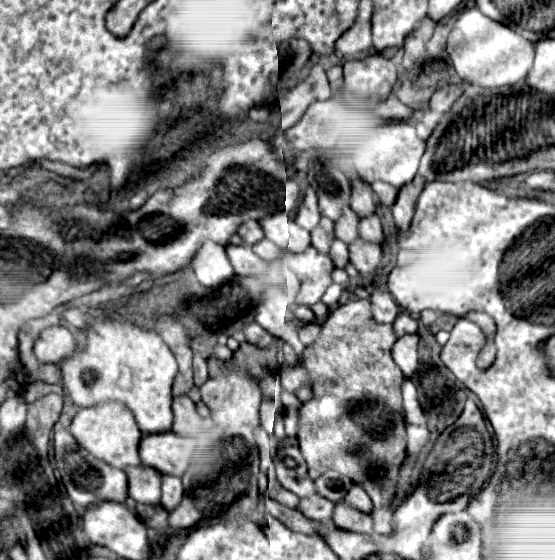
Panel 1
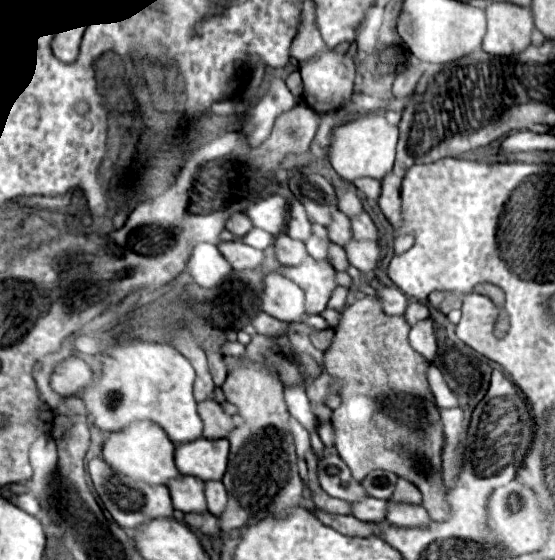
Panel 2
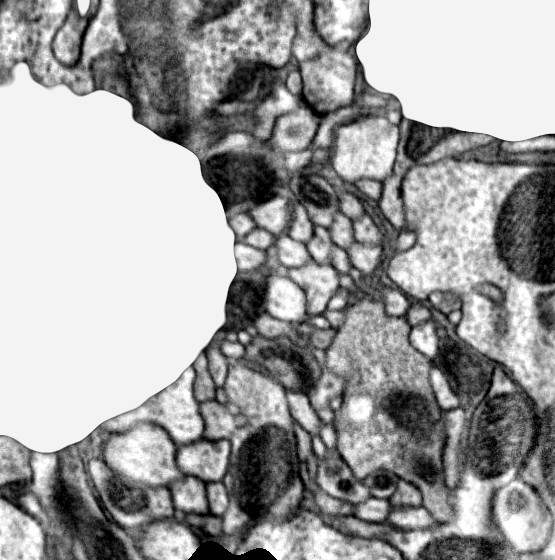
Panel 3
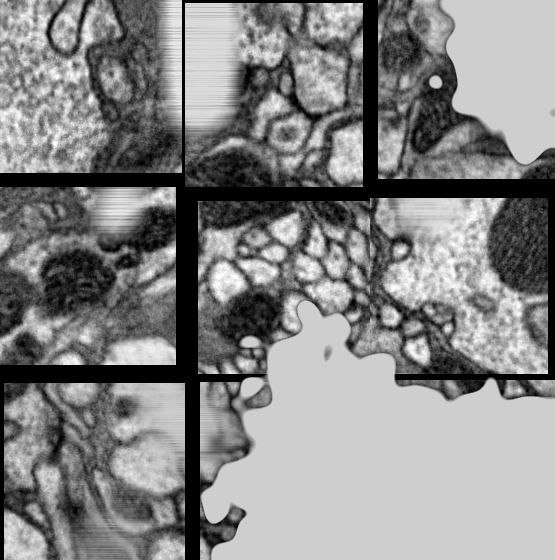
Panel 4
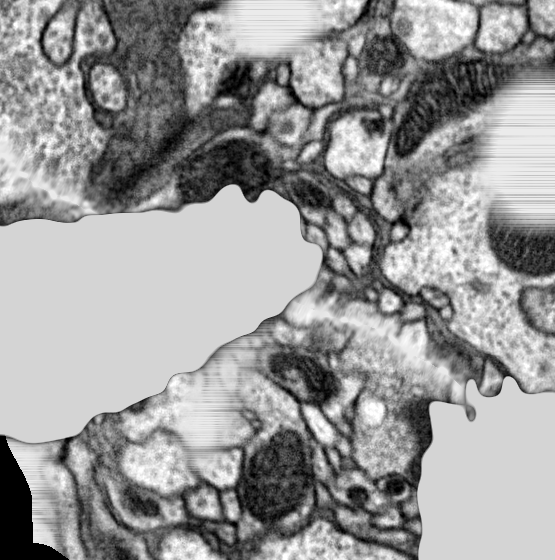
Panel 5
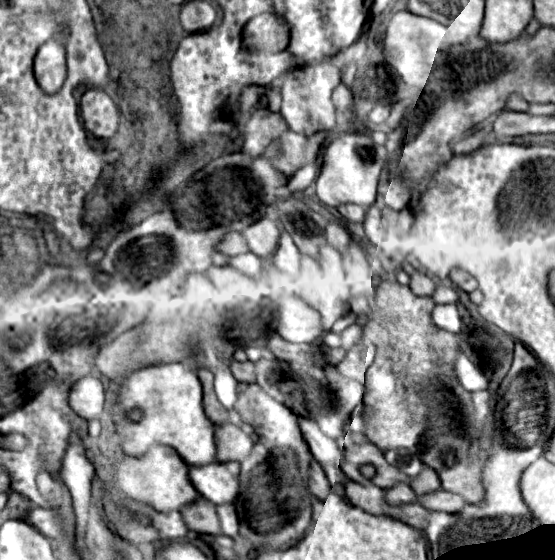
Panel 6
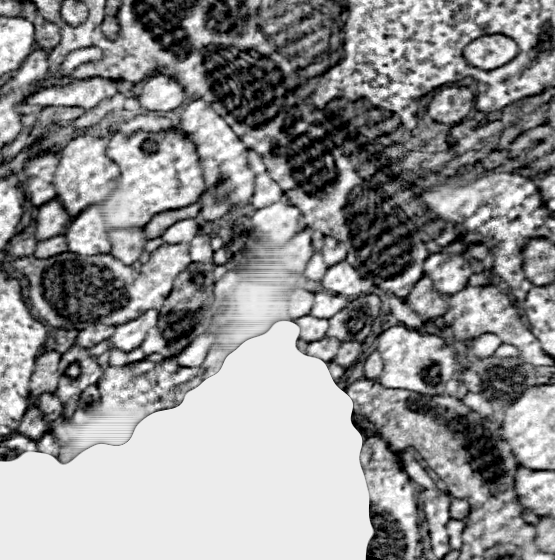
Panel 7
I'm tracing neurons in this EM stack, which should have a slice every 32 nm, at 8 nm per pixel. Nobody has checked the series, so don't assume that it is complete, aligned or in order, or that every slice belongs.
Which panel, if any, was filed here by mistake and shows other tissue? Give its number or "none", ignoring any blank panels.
none

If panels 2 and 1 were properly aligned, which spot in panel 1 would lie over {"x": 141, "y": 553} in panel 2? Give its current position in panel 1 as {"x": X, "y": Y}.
{"x": 87, "y": 533}

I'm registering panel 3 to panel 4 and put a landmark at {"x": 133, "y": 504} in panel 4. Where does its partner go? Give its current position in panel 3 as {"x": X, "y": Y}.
{"x": 130, "y": 495}

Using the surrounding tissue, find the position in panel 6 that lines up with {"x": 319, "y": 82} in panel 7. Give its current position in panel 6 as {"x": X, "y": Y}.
{"x": 65, "y": 242}

